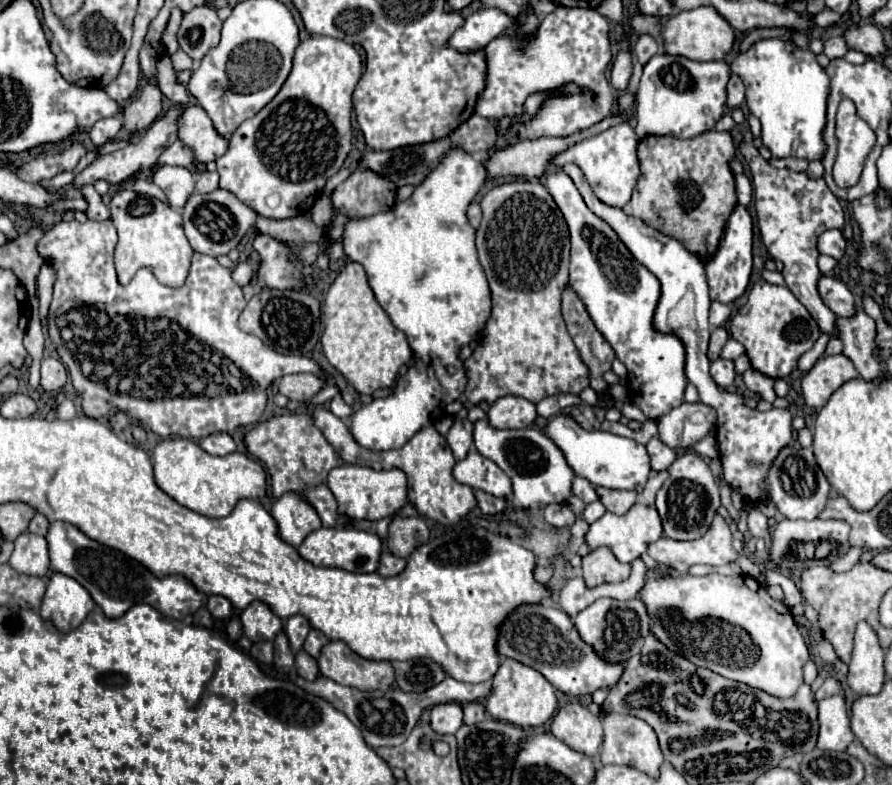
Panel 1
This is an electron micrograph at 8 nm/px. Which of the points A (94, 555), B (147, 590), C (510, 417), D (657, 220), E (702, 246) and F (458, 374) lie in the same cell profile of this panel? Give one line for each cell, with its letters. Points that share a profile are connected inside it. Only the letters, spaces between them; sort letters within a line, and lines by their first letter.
A B
C
D E
F

